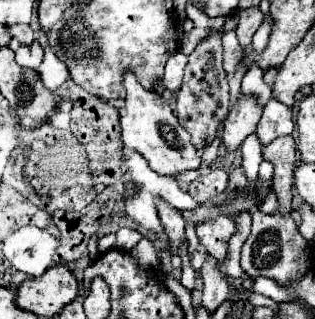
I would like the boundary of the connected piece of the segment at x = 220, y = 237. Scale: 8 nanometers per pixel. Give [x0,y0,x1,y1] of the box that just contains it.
[196,217,236,263]

